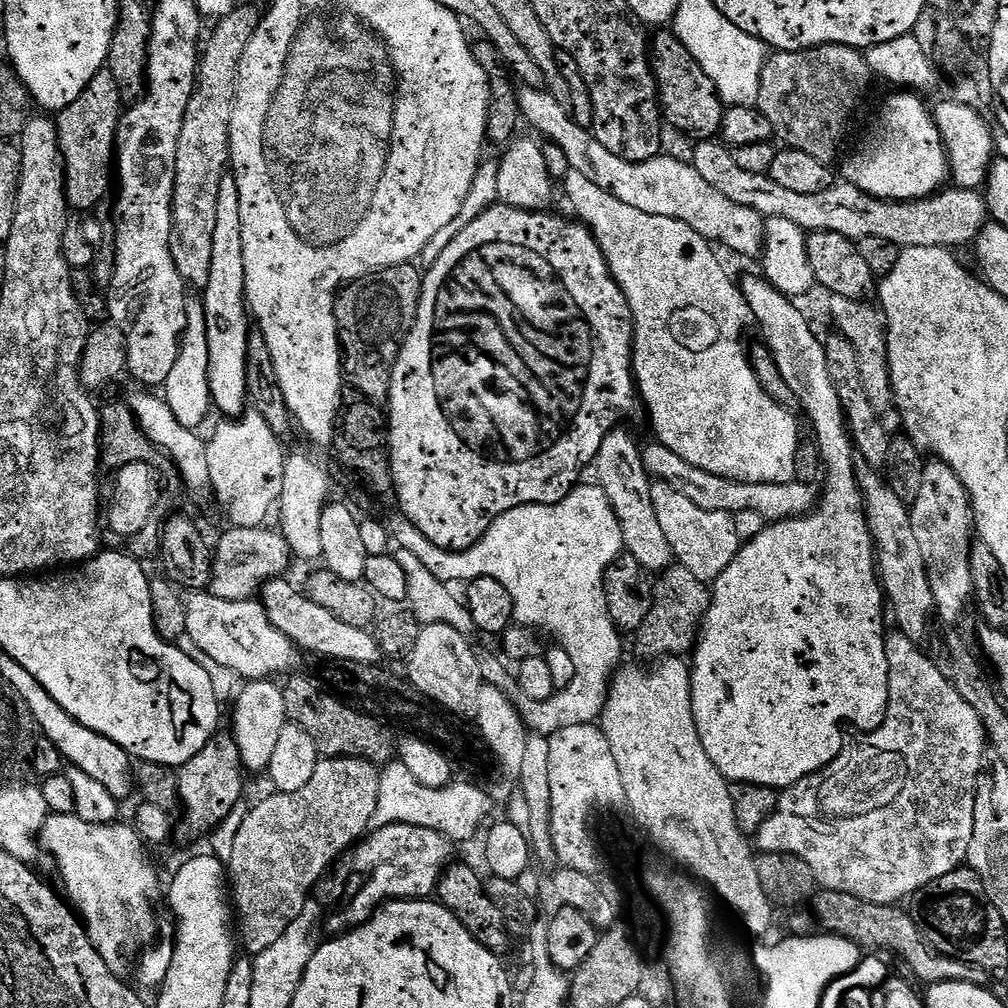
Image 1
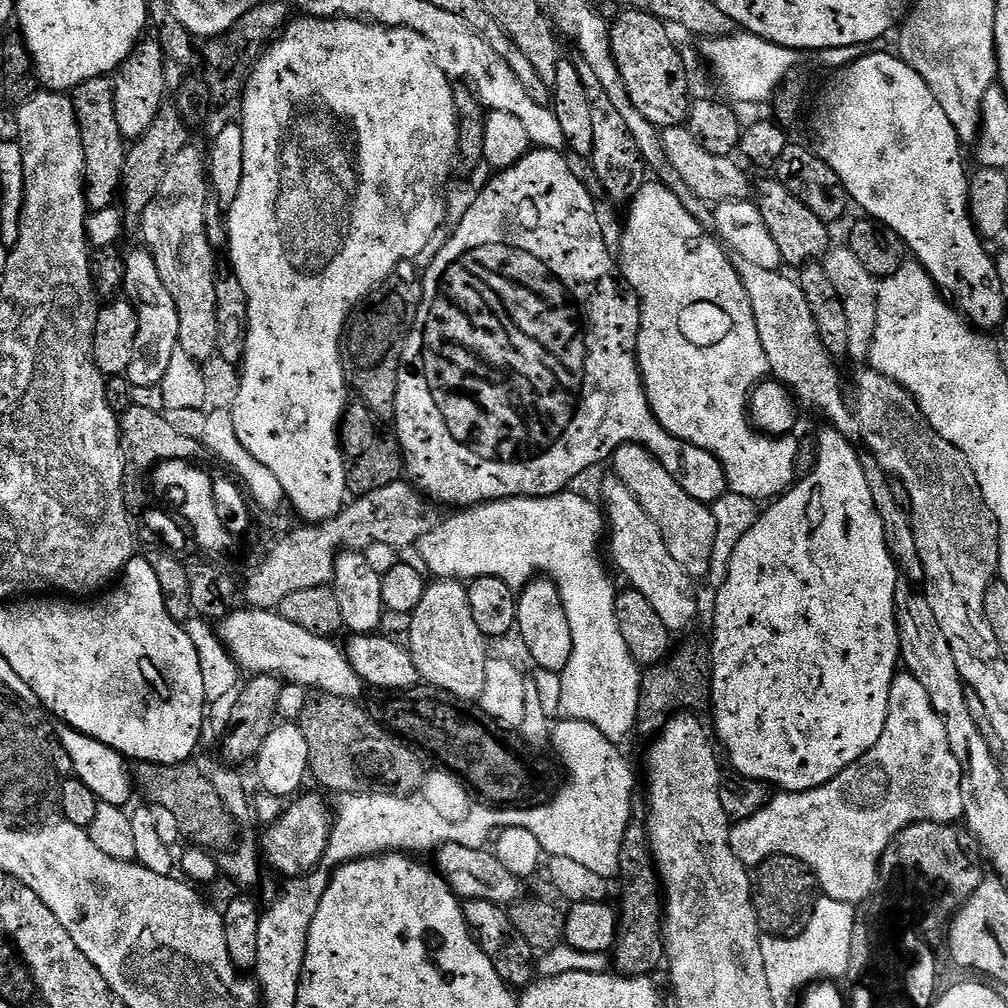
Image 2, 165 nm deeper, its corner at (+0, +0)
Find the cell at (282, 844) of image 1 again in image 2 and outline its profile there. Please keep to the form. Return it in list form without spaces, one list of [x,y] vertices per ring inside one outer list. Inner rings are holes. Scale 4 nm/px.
[[[304,796],[293,799],[292,804],[281,811],[278,819],[272,821],[263,829],[264,837],[260,844],[264,847],[264,856],[268,864],[276,872],[281,872],[284,878],[306,876],[319,865],[332,833],[333,813],[324,805],[318,796]]]

